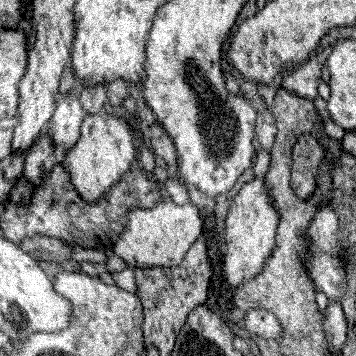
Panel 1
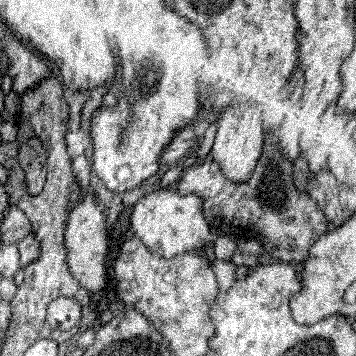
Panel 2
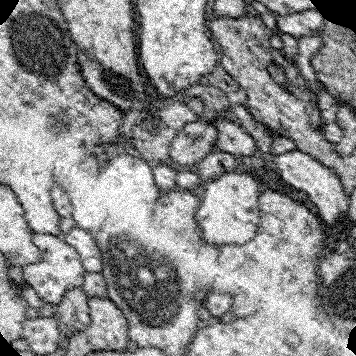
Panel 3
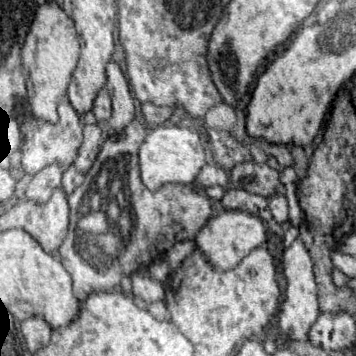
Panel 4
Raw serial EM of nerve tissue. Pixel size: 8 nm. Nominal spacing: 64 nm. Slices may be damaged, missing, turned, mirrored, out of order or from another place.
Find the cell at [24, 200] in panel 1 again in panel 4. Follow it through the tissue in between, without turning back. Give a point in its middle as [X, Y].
[71, 181]

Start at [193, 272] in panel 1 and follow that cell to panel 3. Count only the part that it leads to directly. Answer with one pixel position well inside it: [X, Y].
[279, 265]

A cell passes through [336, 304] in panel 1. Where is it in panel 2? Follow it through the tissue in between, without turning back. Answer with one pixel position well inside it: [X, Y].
[3, 308]

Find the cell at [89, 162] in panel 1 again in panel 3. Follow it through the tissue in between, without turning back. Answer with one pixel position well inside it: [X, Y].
[125, 194]

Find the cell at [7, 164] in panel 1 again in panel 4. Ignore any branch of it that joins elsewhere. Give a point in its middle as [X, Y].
[43, 145]

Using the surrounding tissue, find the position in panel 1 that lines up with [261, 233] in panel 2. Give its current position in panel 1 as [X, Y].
[66, 240]

